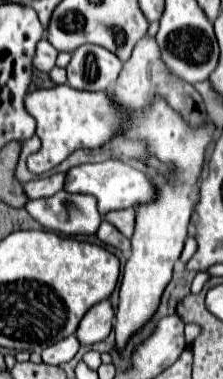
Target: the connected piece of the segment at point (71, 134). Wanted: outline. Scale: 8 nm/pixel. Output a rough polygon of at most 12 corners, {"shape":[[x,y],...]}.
{"shape":[[69,85],[25,99],[41,175],[75,149],[95,149],[123,127],[107,93]]}

